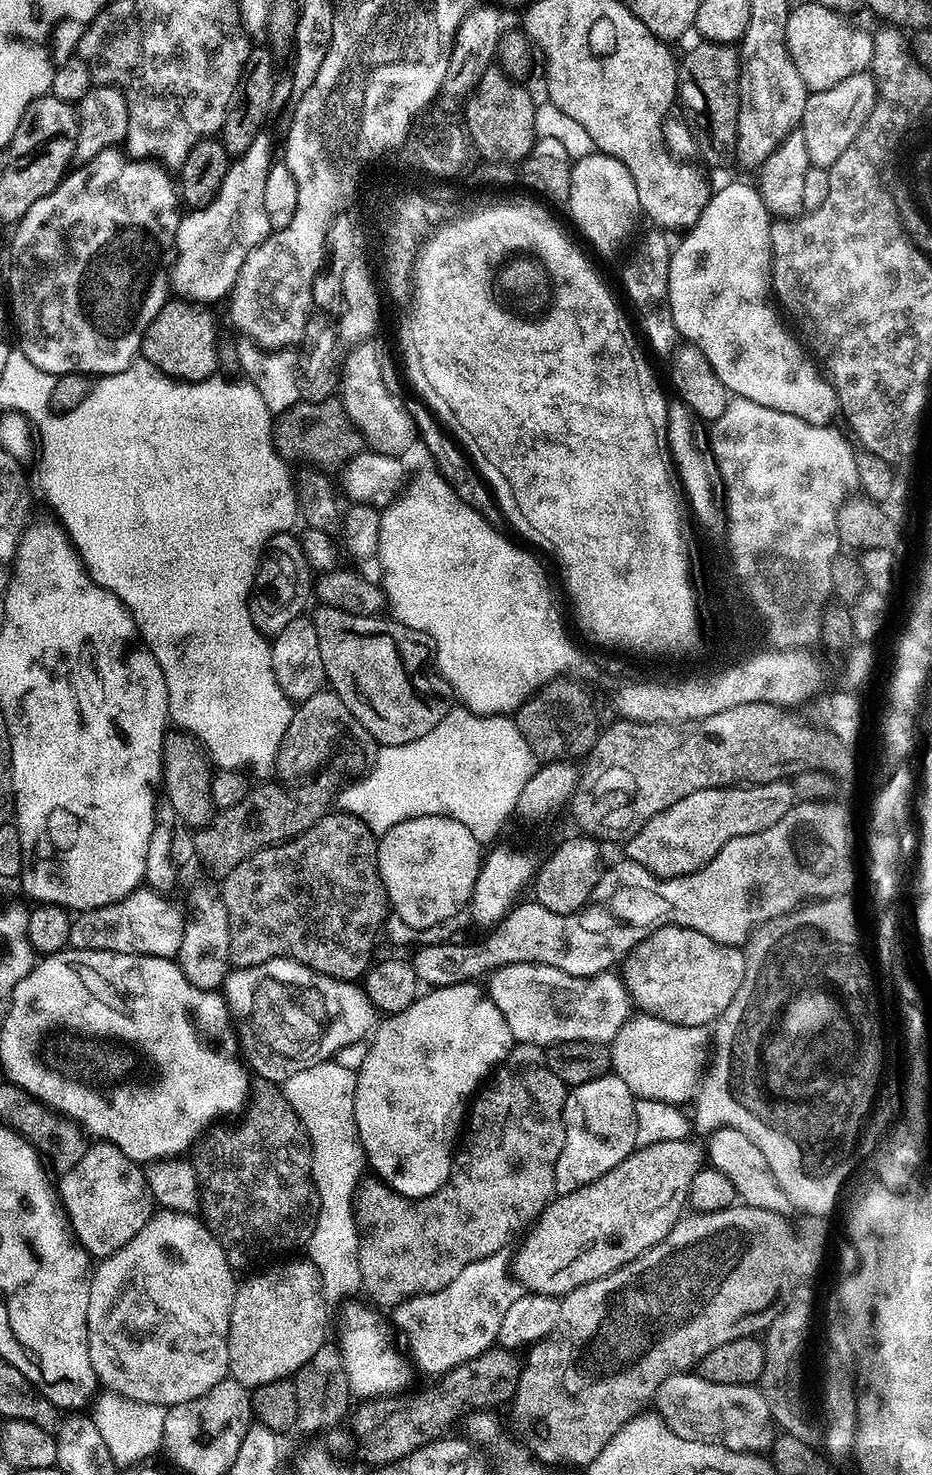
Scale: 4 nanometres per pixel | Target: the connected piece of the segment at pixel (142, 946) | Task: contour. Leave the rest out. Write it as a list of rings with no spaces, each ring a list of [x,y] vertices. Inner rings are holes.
[[[140,886],[112,904],[81,911],[71,917],[68,944],[78,950],[89,948],[135,956],[175,957],[182,943],[186,916],[167,898],[148,886]]]

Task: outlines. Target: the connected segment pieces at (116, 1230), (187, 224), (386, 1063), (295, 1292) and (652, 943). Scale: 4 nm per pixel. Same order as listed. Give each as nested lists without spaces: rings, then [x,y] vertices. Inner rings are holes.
[[[96,1142],[96,1145],[85,1147],[79,1162],[63,1173],[58,1180],[58,1195],[67,1216],[72,1235],[76,1241],[87,1250],[89,1257],[103,1258],[121,1248],[138,1232],[150,1215],[150,1197],[144,1182],[141,1169],[122,1150],[118,1150],[113,1144]]]
[[[257,136],[250,150],[229,163],[218,194],[206,207],[181,215],[174,237],[174,259],[170,264],[170,288],[179,299],[205,306],[212,306],[215,300],[223,301],[236,281],[238,270],[242,270],[242,262],[246,262],[246,254],[273,231],[274,224],[268,221],[268,208],[264,205],[268,167],[272,164],[266,136]]]
[[[469,982],[456,985],[448,985],[445,988],[435,988],[417,995],[412,1004],[406,1006],[401,1012],[391,1013],[387,1018],[379,1021],[378,1027],[371,1033],[372,1045],[364,1056],[360,1068],[356,1072],[356,1089],[354,1090],[353,1112],[356,1129],[360,1135],[360,1145],[364,1147],[366,1164],[372,1168],[377,1177],[383,1180],[389,1188],[394,1189],[398,1194],[409,1196],[411,1200],[421,1200],[424,1196],[434,1194],[444,1184],[449,1183],[452,1174],[452,1161],[454,1159],[454,1145],[462,1132],[462,1125],[466,1120],[466,1113],[470,1108],[470,1101],[475,1097],[478,1089],[485,1083],[486,1077],[503,1062],[508,1056],[508,1051],[514,1046],[514,1030],[502,1018],[498,1006],[494,1006],[491,996],[487,995],[479,983]]]
[[[288,1258],[237,1285],[228,1316],[227,1356],[231,1379],[251,1390],[258,1385],[287,1379],[294,1375],[316,1351],[324,1346],[327,1305],[322,1295],[320,1272],[308,1258]]]
[[[674,924],[651,929],[644,939],[623,957],[623,964],[622,981],[628,989],[631,1003],[635,1007],[637,1004],[641,1013],[657,1016],[659,1020],[671,1024],[685,1024],[687,1028],[711,1025],[736,993],[737,949],[726,944],[715,944],[710,938],[706,938],[706,934],[698,934],[689,928],[677,928]]]

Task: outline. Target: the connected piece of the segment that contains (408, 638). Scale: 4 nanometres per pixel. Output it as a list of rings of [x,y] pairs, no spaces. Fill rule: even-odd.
[[[317,607],[317,612],[310,616],[314,630],[318,636],[318,654],[322,658],[324,680],[329,684],[331,691],[337,692],[346,706],[346,710],[357,718],[357,722],[364,720],[376,732],[377,745],[398,746],[406,742],[414,742],[422,738],[438,722],[444,713],[449,711],[450,704],[444,701],[444,696],[432,685],[431,671],[424,672],[424,663],[429,663],[434,649],[426,634],[408,628],[397,620],[385,618],[380,620],[379,615],[359,616],[343,612],[340,609]]]

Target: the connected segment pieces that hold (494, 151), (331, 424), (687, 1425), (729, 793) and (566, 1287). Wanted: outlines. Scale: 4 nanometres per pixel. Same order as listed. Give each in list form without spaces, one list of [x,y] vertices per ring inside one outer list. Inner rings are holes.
[[[491,67],[479,86],[480,92],[473,97],[465,114],[469,137],[484,156],[493,157],[497,162],[504,162],[507,156],[525,157],[534,146],[533,118],[535,112],[532,96],[524,88],[515,84],[516,80],[506,75],[499,67]]]
[[[331,399],[296,403],[277,415],[272,426],[272,445],[277,455],[285,462],[297,460],[300,464],[313,464],[316,470],[339,469],[346,462],[348,451],[361,442],[341,407]]]
[[[694,1372],[676,1373],[663,1380],[652,1402],[671,1432],[687,1441],[721,1443],[735,1452],[760,1452],[772,1438],[768,1400],[752,1384],[709,1382]],[[696,1414],[698,1420],[692,1420]]]
[[[736,786],[698,790],[651,816],[628,837],[623,845],[623,855],[662,880],[697,872],[703,864],[710,862],[710,858],[714,858],[714,854],[718,854],[726,841],[740,836],[736,804],[744,804],[744,800],[748,800],[748,796],[736,796]],[[728,820],[732,820],[732,824],[728,824]]]
[[[687,1138],[637,1147],[625,1160],[602,1174],[602,1178],[573,1192],[557,1195],[527,1229],[523,1237],[525,1240],[516,1252],[516,1261],[511,1261],[511,1275],[529,1293],[563,1298],[576,1289],[576,1276],[580,1276],[580,1268],[588,1264],[588,1256],[600,1256],[600,1268],[604,1268],[604,1248],[608,1248],[608,1268],[604,1268],[606,1276],[626,1266],[643,1252],[650,1251],[655,1244],[662,1242],[662,1238],[666,1238],[666,1234],[670,1234],[670,1230],[680,1219],[688,1204],[690,1181],[700,1168],[705,1167],[705,1149],[691,1142]]]

